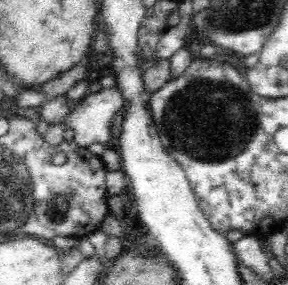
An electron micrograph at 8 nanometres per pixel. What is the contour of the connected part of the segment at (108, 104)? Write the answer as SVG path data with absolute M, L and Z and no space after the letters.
M117 87L101 89L73 103L72 109L68 113L65 113L59 125L61 125L63 131L70 130L73 132L72 140L81 149L88 149L91 144L104 144L109 148L109 144L111 144L111 137L109 135L109 128L112 125L111 119L115 112L122 108L122 104L123 99Z

